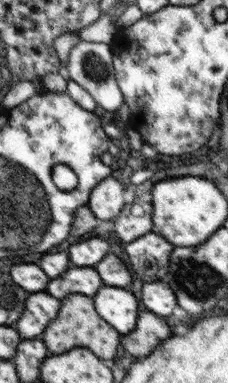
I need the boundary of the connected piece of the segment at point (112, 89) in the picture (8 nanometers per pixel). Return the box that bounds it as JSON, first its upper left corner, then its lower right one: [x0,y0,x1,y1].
[67,40,125,112]

